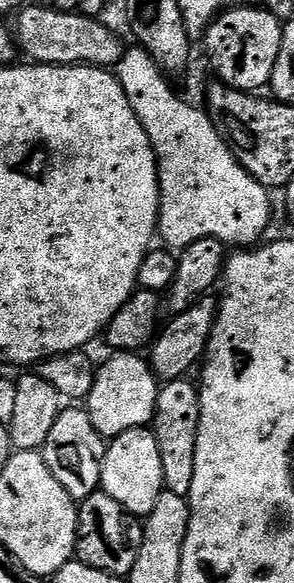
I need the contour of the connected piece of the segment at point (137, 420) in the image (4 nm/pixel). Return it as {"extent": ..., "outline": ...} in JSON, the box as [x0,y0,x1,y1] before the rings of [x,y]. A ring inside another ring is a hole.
{"extent":[88,353,160,441],"outline":[[[114,353],[109,357],[111,359],[106,364],[98,367],[98,376],[88,400],[92,425],[106,441],[114,439],[120,433],[128,433],[128,429],[150,427],[154,421],[160,390],[160,381],[141,354]]]}

